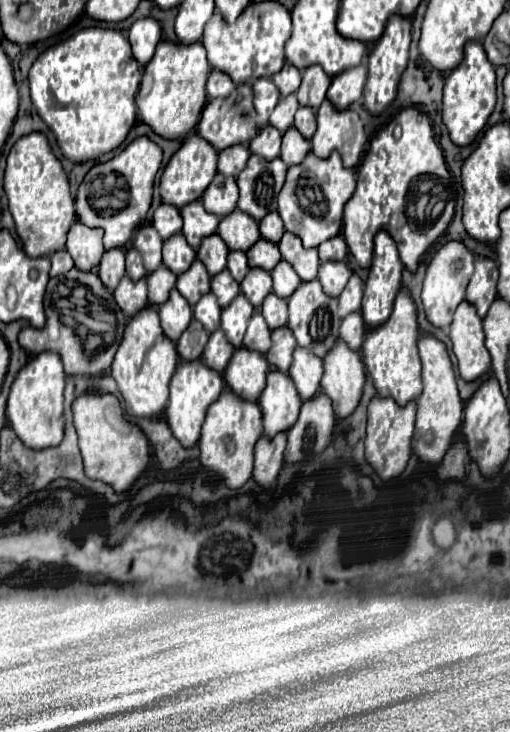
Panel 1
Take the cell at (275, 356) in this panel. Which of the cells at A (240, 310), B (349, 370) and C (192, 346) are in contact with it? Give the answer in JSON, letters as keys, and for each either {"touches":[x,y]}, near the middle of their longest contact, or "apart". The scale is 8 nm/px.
{"A":"apart","B":"apart","C":"apart"}

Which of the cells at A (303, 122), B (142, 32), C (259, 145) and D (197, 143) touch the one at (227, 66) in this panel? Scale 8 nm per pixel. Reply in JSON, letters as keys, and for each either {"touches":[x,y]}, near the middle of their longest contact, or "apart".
{"A":"apart","B":"apart","C":"apart","D":"apart"}

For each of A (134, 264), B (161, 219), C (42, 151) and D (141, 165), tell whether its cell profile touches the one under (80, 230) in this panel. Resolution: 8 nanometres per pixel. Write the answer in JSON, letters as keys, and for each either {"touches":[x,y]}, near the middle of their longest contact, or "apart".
{"A":"apart","B":"apart","C":{"touches":[67,233]},"D":{"touches":[95,227]}}

